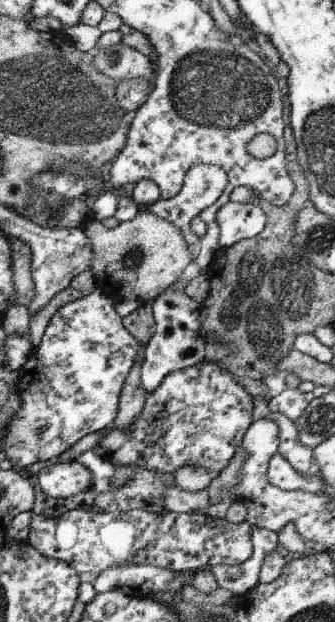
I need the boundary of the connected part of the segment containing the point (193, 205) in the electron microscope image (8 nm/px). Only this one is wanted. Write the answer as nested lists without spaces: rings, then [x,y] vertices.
[[[217,165],[192,166],[185,175],[181,190],[173,198],[166,200],[159,198],[153,204],[139,206],[139,208],[146,208],[147,212],[156,213],[157,216],[164,217],[165,220],[177,225],[177,228],[185,233],[185,240],[189,241],[189,244],[194,244],[199,238],[191,230],[191,220],[198,216],[204,208],[211,206],[223,194],[227,181],[227,173]]]

